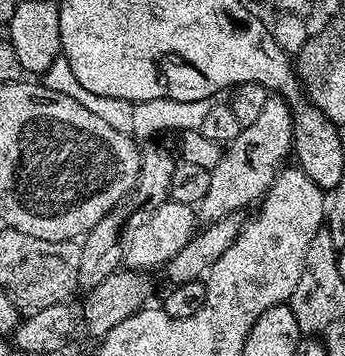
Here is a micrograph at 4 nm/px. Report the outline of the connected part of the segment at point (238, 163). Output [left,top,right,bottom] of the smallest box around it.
[197,97,291,224]

